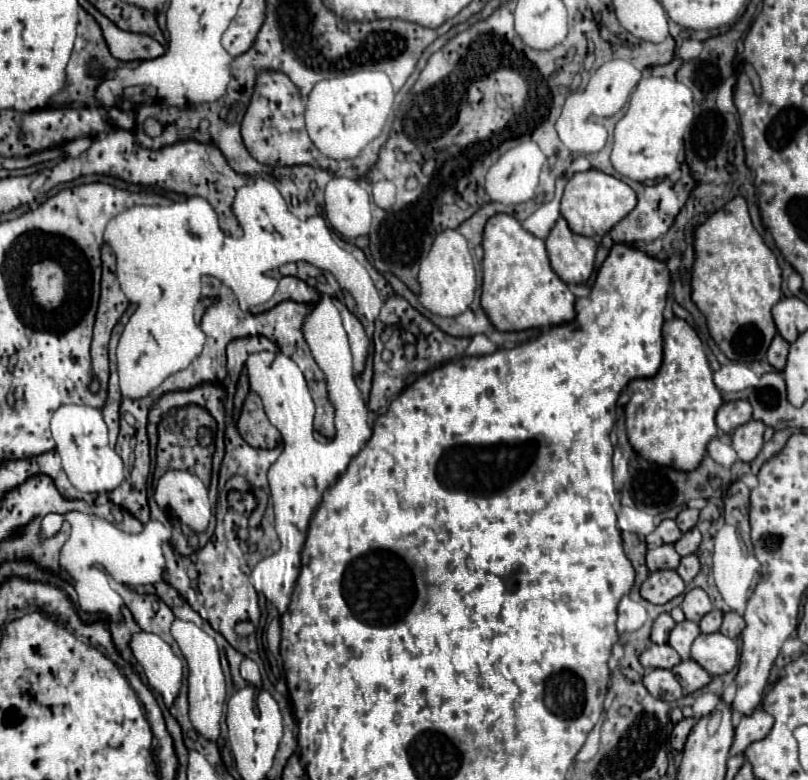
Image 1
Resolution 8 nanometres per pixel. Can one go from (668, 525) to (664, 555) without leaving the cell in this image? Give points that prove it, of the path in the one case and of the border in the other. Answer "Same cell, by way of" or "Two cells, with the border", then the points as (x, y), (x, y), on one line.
Two cells, with the border (648, 548), (658, 547), (659, 545), (674, 544)

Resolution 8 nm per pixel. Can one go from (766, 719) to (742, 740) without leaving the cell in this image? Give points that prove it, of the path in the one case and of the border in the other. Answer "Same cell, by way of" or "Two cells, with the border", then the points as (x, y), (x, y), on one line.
Same cell, by way of (742, 734)

